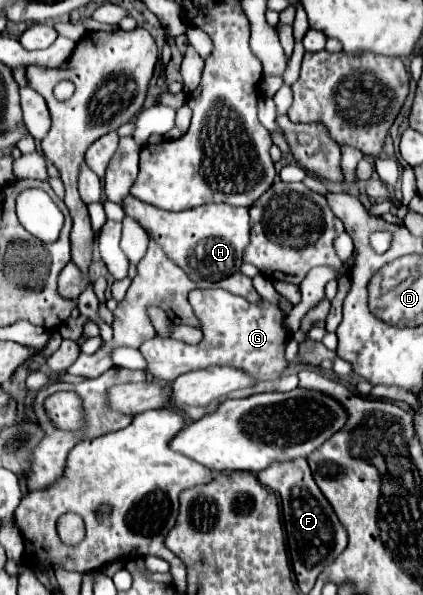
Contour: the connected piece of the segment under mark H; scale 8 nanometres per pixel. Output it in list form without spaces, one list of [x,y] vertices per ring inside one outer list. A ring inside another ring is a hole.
[[[124,198],[124,212],[134,218],[154,240],[162,246],[164,254],[180,266],[194,282],[218,282],[236,274],[242,266],[242,254],[248,246],[248,208],[236,208],[228,204],[204,204],[184,212],[166,212],[156,206],[146,206],[138,198]]]

